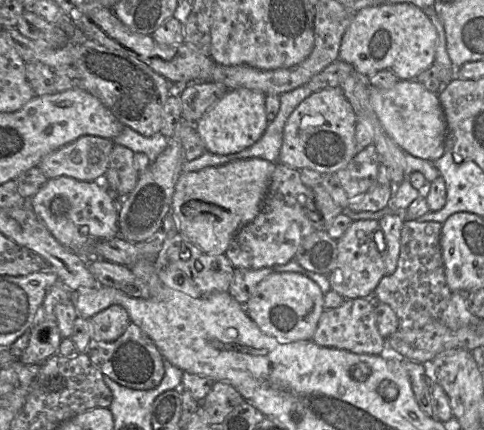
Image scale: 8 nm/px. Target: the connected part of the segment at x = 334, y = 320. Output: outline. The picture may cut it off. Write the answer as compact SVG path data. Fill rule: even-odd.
M365 298L345 299L340 306L324 310L312 339L320 346L371 355L379 355L386 341L378 331L374 302Z

